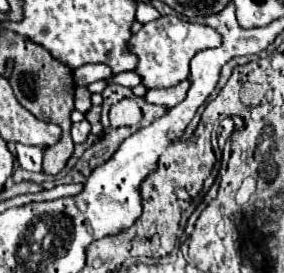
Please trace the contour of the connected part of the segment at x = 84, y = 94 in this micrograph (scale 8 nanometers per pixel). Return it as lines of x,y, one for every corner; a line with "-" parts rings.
77,86
74,93
75,109
81,113
86,113
91,105
91,93
86,87

